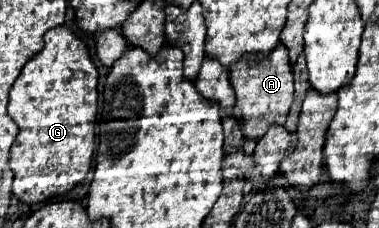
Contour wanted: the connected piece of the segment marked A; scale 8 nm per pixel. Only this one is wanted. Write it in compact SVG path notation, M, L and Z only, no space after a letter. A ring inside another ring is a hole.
M281 43L265 59L251 63L253 57L255 55L243 55L239 61L235 61L229 67L229 79L237 93L233 115L239 119L243 135L259 139L267 133L269 125L285 123L285 117L293 103L293 67L289 61L289 51Z

